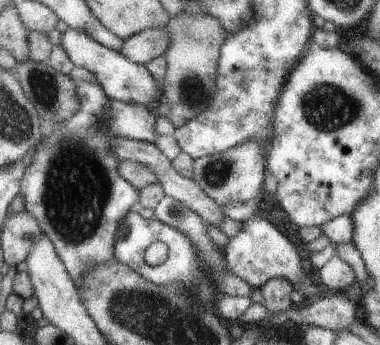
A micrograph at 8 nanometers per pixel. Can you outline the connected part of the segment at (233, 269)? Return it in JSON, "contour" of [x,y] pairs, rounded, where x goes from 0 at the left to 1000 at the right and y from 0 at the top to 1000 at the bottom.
{"contour":[[[679,620],[645,638],[637,649],[637,667],[603,690],[587,739],[600,783],[626,806],[645,812],[666,835],[684,838],[708,812],[739,806],[761,812],[771,841],[795,846],[803,858],[800,881],[842,861],[837,829],[803,800],[795,754],[779,713],[763,701],[753,681],[726,664],[726,655],[703,635],[679,629]]]}

